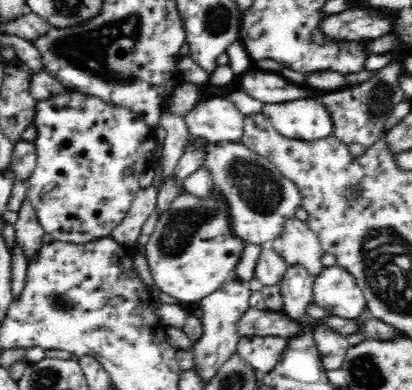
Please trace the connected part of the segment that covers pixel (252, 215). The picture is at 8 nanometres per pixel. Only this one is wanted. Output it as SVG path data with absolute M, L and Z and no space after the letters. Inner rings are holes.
M209 142L206 147L206 160L204 167L210 171L213 177L212 189L220 193L226 202L231 205L232 230L237 237L240 237L247 244L258 246L270 246L271 241L275 241L284 234L284 225L287 220L296 218L296 212L302 207L302 195L291 179L285 177L274 163L267 158L251 151L247 146L239 143L222 142L217 146Z

